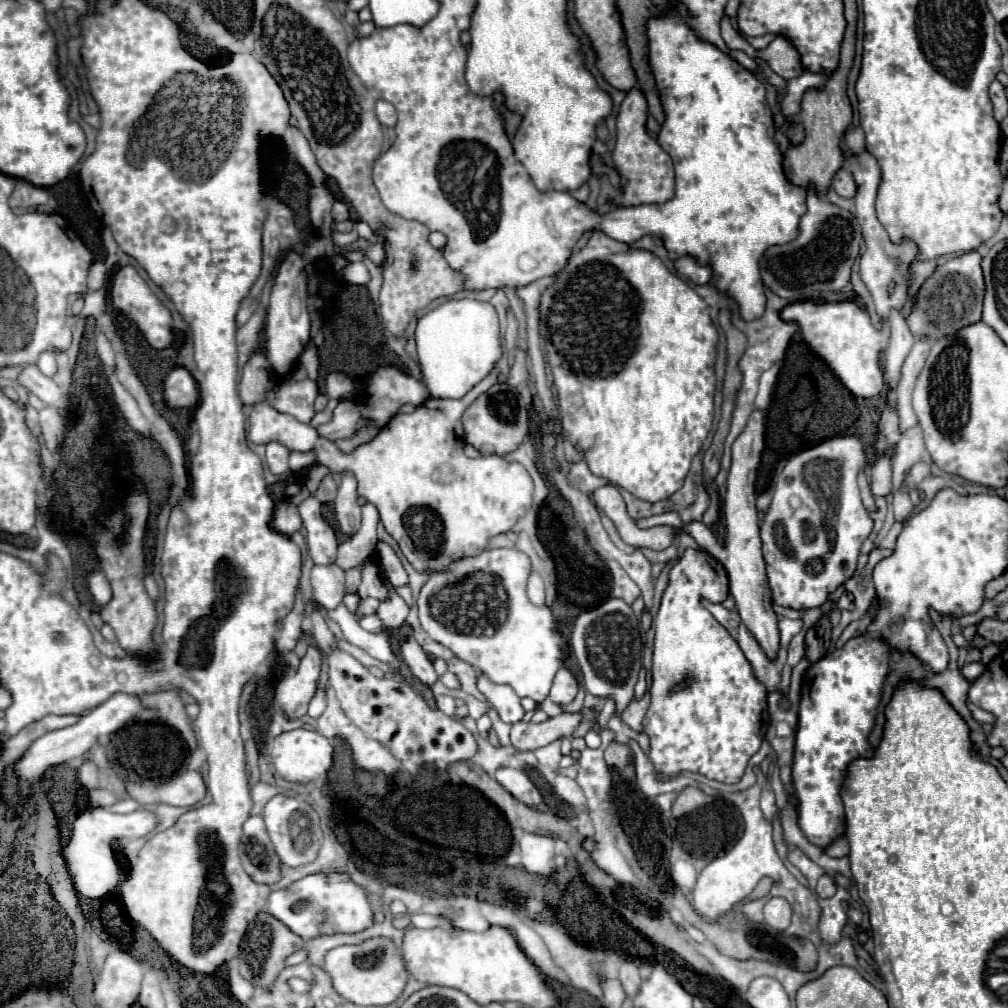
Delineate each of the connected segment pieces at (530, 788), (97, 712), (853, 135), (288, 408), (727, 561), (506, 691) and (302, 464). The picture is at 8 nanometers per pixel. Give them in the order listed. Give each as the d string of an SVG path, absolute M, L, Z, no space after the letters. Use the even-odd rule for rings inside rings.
M503 767L495 773L495 779L521 803L529 805L529 807L537 807L543 797L539 793L539 789L533 785L533 781L527 777L525 771L521 769L511 769L511 767Z
M117 693L113 697L109 697L105 703L97 705L95 709L91 709L87 715L83 715L79 719L79 723L65 727L65 729L57 729L57 731L49 731L43 737L39 737L37 741L31 743L31 747L25 751L25 755L15 763L15 777L19 781L23 781L25 785L31 785L33 781L37 781L45 771L49 771L55 765L67 763L69 759L81 757L85 755L101 735L111 735L113 731L119 731L131 717L135 717L137 713L141 713L145 707L141 705L141 699L137 695L127 695L127 693Z
M851 127L845 131L845 143L851 151L863 151L865 149L865 137L863 137L863 131L861 127Z
M303 379L303 381L293 381L287 385L281 385L275 393L275 399L267 399L267 401L277 411L289 413L303 423L311 423L311 419L315 417L313 401L315 401L317 393L319 393L317 383L311 379Z
M755 409L747 421L747 427L733 443L735 461L731 463L729 469L727 495L723 503L723 515L727 519L727 545L725 551L709 549L709 553L727 569L731 597L737 603L737 611L745 627L757 639L767 659L775 661L779 651L779 623L771 603L771 589L767 585L765 563L761 555L761 537L759 537L759 513L755 507L755 481L757 481L757 469L761 463L763 449L765 449L765 413Z
M479 673L479 683L477 685L479 685L479 691L487 697L489 705L497 709L501 721L513 725L513 723L523 719L525 711L523 711L523 707L519 703L517 693L509 685L495 685L481 673Z
M293 451L293 453L291 453L291 457L289 457L291 471L307 469L313 461L315 461L315 459L313 459L313 453L297 453L297 451Z

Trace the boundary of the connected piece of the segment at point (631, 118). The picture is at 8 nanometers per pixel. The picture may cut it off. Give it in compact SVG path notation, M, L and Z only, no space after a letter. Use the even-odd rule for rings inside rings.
M631 89L621 103L617 115L617 143L613 149L613 167L627 179L625 187L617 197L611 199L615 207L633 207L643 203L665 203L673 197L675 177L673 177L673 161L669 155L657 145L657 141L647 135L647 101L639 89ZM665 165L665 169L663 169Z

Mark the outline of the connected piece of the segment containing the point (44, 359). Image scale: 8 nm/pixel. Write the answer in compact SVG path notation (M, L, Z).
M43 353L37 361L37 367L43 375L47 377L53 377L57 373L57 365L55 365L55 355L53 353Z

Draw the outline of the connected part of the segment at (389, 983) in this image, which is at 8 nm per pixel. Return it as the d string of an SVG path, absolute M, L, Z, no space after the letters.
M367 939L361 945L341 945L331 949L325 955L323 971L331 977L333 989L357 1005L389 1005L393 1003L405 983L407 983L407 971L401 961L401 955L397 953L391 939Z

